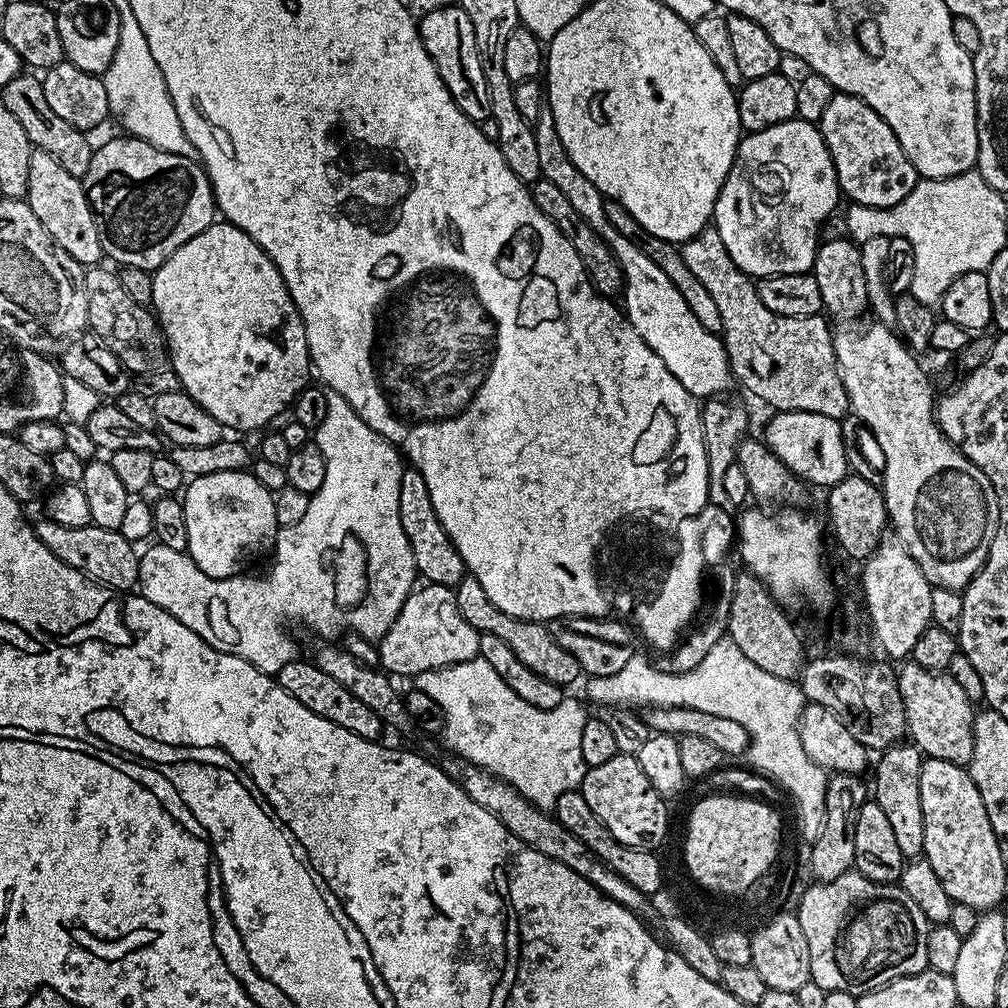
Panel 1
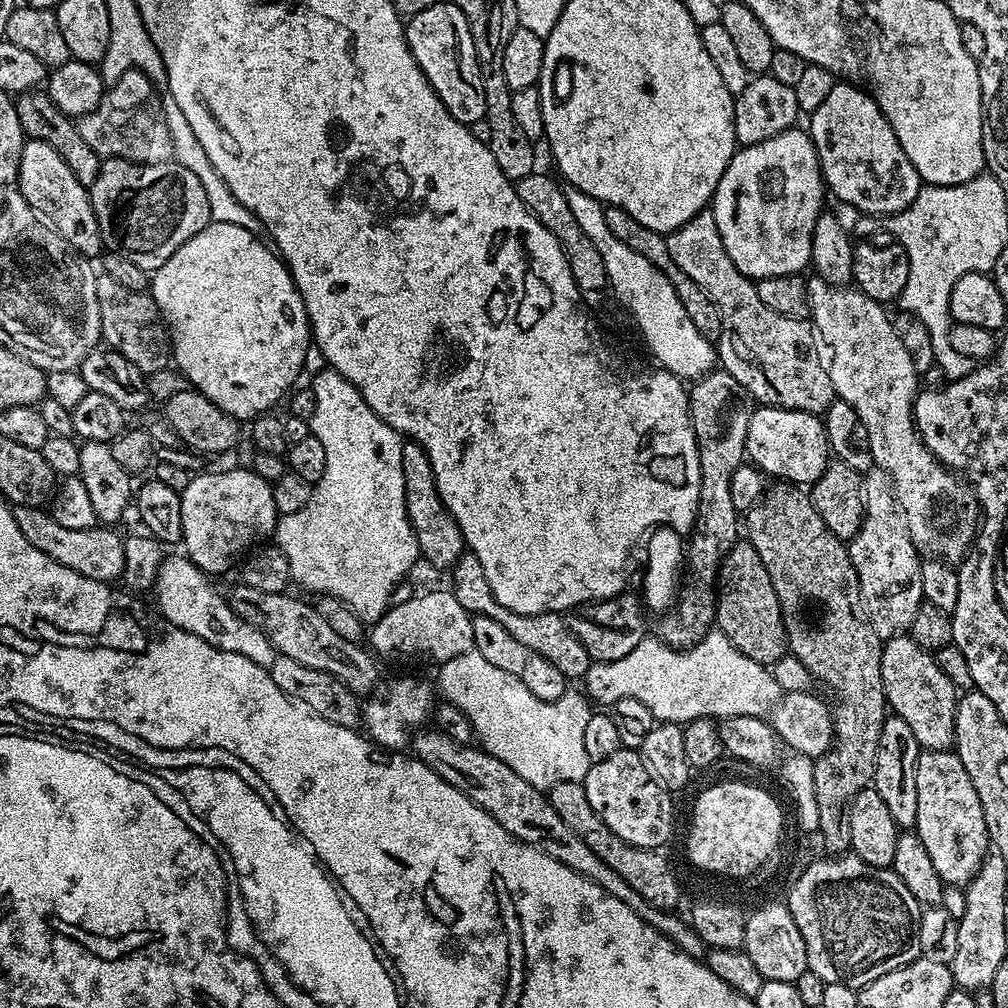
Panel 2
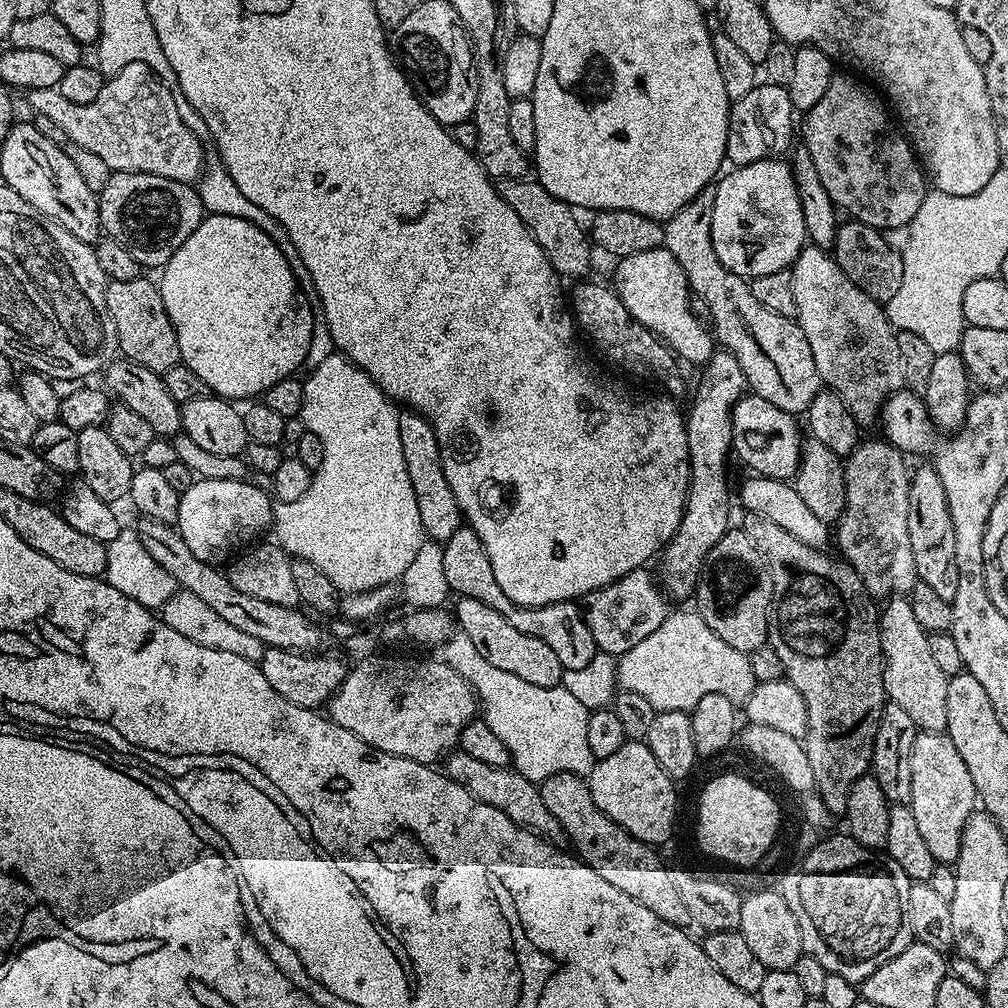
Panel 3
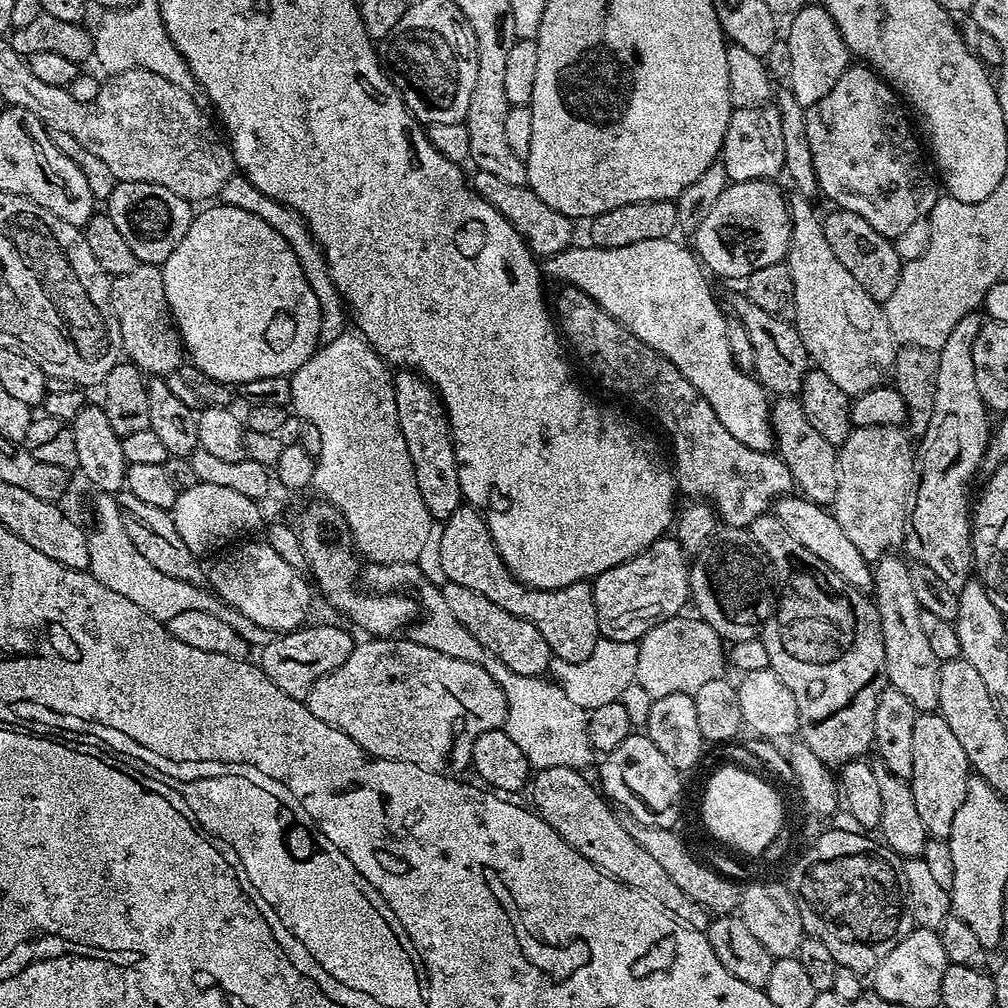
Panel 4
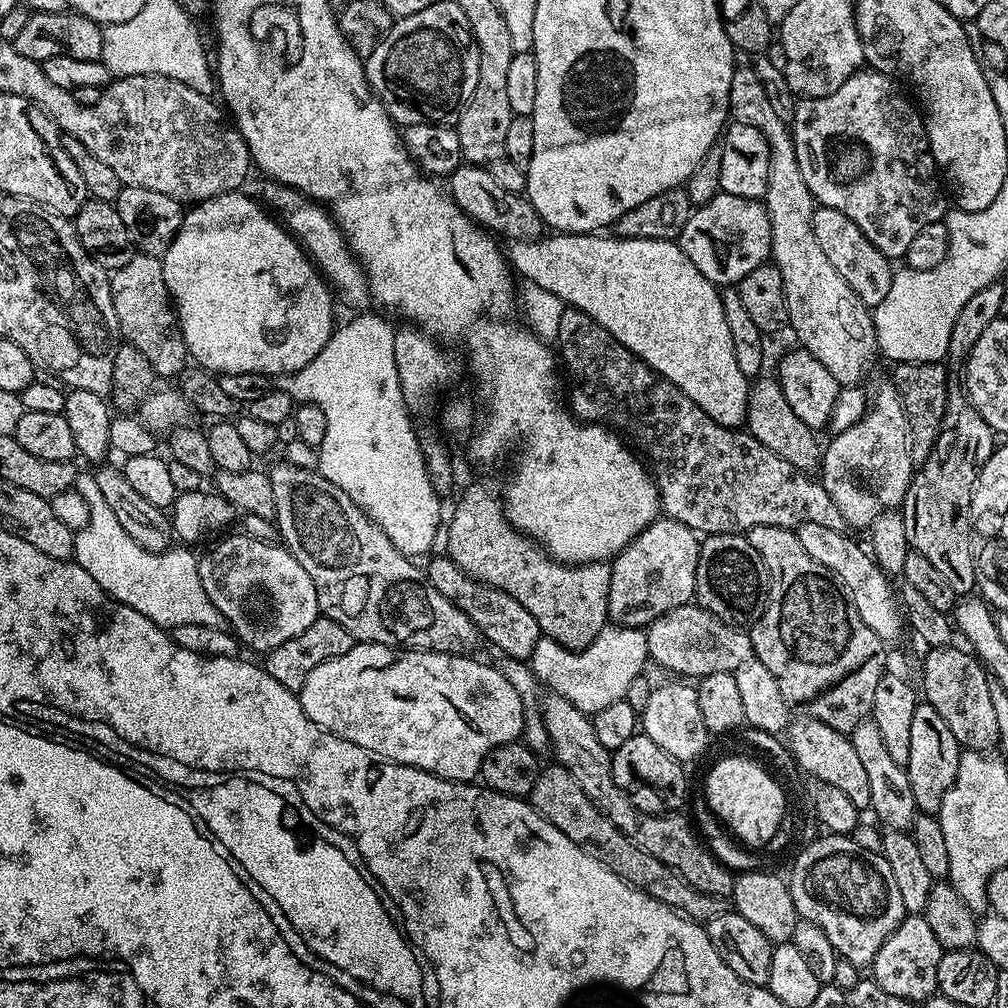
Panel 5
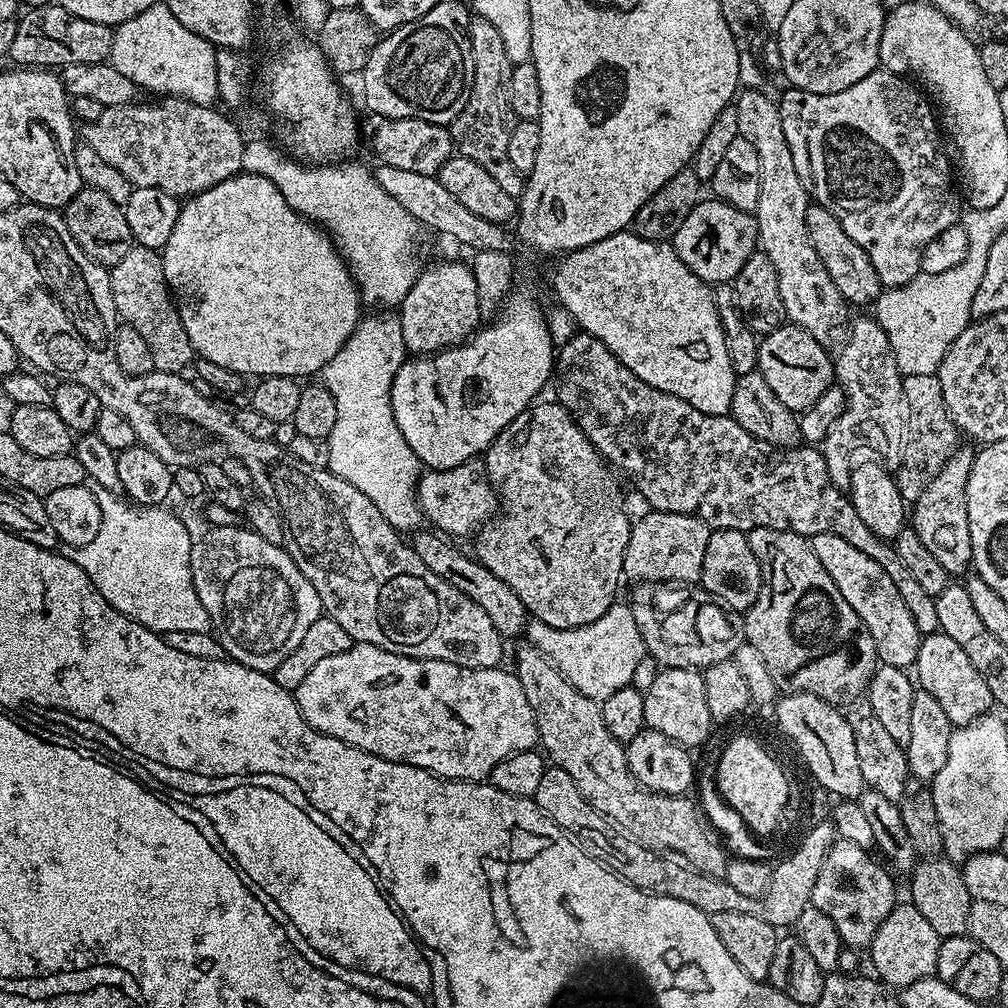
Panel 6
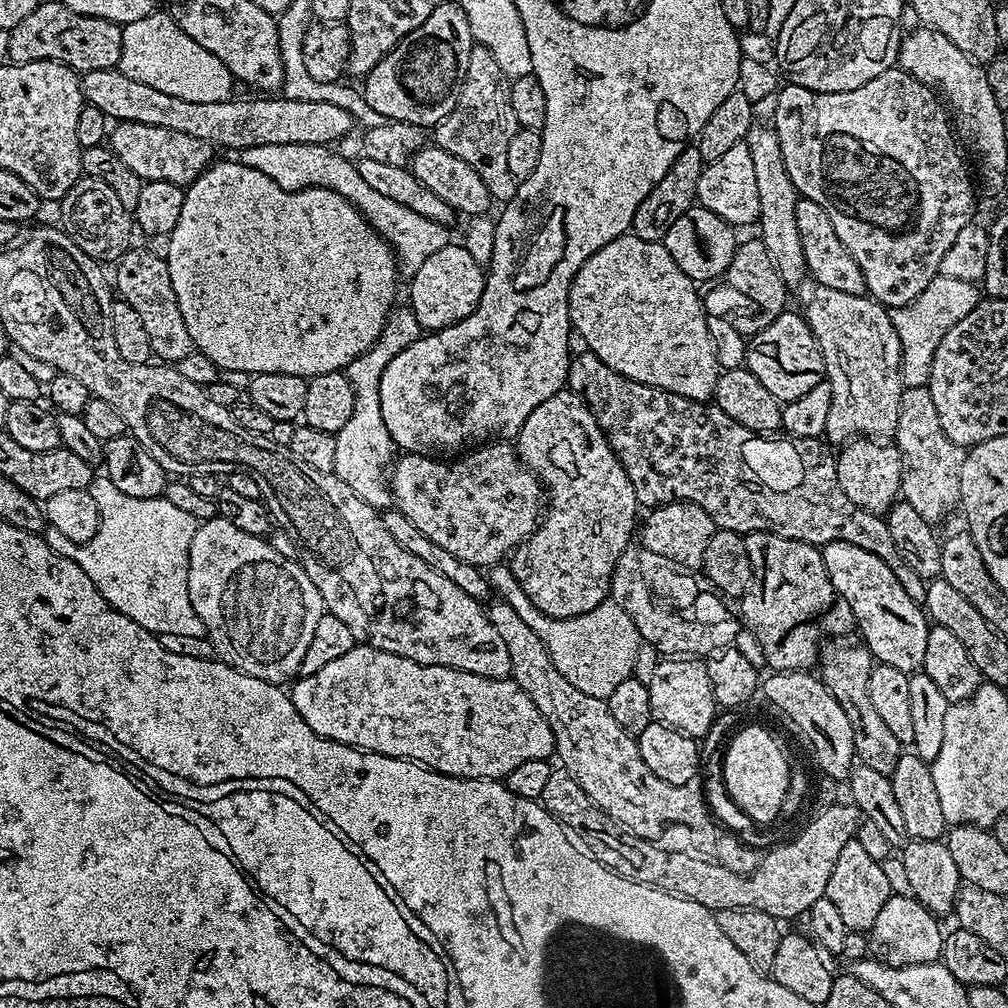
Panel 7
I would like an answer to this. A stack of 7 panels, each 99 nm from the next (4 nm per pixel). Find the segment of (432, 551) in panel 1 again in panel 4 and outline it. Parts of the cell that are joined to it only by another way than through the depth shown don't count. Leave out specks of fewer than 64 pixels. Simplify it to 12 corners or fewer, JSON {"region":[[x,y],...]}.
{"region":[[411,370],[392,381],[398,426],[433,521],[462,503],[448,416]]}

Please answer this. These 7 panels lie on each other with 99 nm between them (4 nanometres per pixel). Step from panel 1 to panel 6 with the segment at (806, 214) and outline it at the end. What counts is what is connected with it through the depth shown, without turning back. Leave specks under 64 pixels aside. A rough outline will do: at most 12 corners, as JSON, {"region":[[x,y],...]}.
{"region":[[704,198],[670,243],[705,284],[757,251],[756,218]]}

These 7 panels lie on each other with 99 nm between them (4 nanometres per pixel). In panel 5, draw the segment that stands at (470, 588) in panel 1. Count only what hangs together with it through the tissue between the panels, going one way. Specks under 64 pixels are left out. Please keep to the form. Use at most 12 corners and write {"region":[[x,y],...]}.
{"region":[[484,484],[460,496],[447,555],[562,646],[609,623],[608,562],[561,564]]}

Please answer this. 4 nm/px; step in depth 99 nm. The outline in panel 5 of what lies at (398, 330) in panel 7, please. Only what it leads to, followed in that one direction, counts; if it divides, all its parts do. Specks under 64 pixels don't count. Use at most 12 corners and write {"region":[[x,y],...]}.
{"region":[[372,310],[282,387],[326,414],[320,475],[401,554],[442,496]]}

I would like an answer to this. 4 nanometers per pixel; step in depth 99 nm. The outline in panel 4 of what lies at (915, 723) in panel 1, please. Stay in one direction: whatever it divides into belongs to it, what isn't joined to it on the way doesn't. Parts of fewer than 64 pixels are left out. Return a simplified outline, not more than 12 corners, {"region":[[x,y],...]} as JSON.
{"region":[[903,555],[872,569],[884,676],[917,713],[940,707],[941,661]]}

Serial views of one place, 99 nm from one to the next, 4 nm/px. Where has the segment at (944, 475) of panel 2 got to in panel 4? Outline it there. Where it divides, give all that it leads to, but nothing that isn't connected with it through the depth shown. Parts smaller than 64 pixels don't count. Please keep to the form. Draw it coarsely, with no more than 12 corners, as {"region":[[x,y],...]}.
{"region":[[793,195],[794,327],[850,398],[881,387],[898,341]]}

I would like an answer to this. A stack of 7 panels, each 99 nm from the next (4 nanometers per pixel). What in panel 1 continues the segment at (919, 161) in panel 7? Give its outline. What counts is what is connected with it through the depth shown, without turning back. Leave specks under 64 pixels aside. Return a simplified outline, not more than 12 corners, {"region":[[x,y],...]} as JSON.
{"region":[[836,92],[818,121],[841,193],[889,208],[916,185],[894,130]]}

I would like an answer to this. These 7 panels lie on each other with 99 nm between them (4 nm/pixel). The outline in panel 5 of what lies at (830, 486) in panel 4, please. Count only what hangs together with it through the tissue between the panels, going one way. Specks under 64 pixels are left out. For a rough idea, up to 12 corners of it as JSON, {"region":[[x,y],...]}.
{"region":[[775,375],[753,379],[746,431],[788,468],[815,473],[817,433]]}

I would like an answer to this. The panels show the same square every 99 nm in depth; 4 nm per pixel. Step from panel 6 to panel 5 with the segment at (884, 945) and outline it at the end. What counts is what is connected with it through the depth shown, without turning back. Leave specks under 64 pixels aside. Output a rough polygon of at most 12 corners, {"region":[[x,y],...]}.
{"region":[[908,914],[870,976],[894,998],[937,995],[938,939]]}

